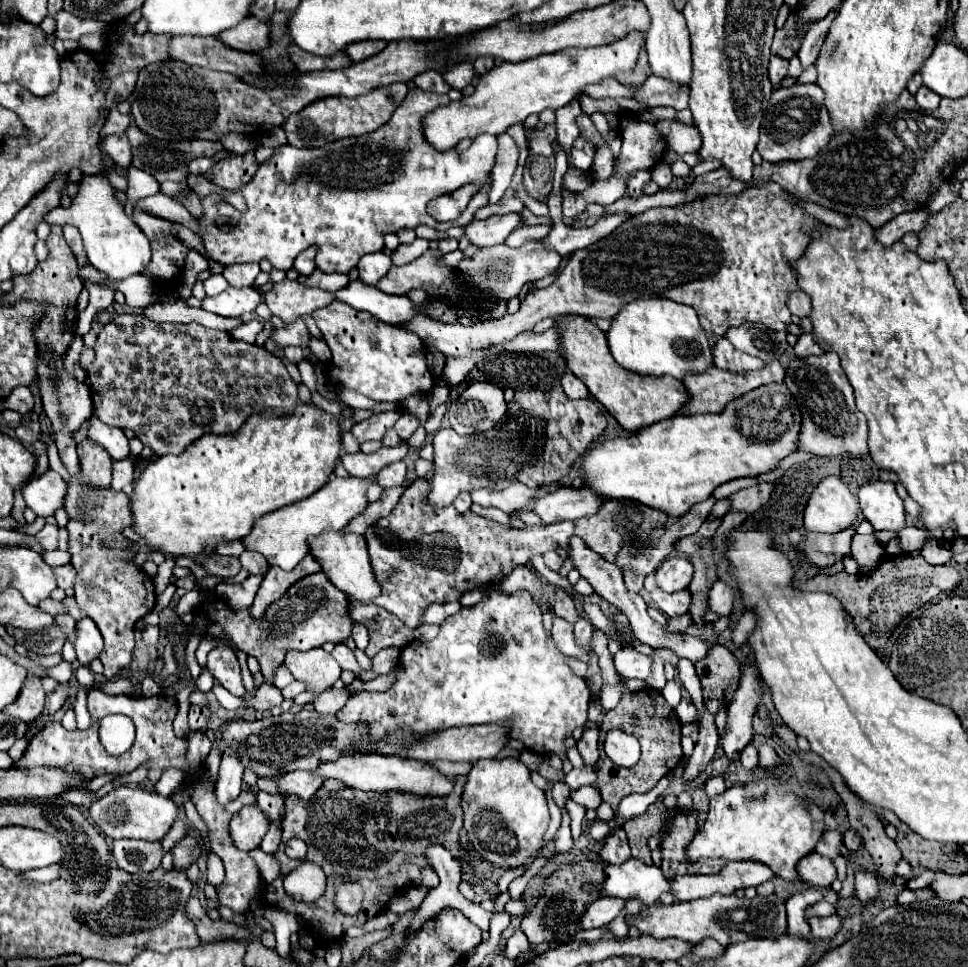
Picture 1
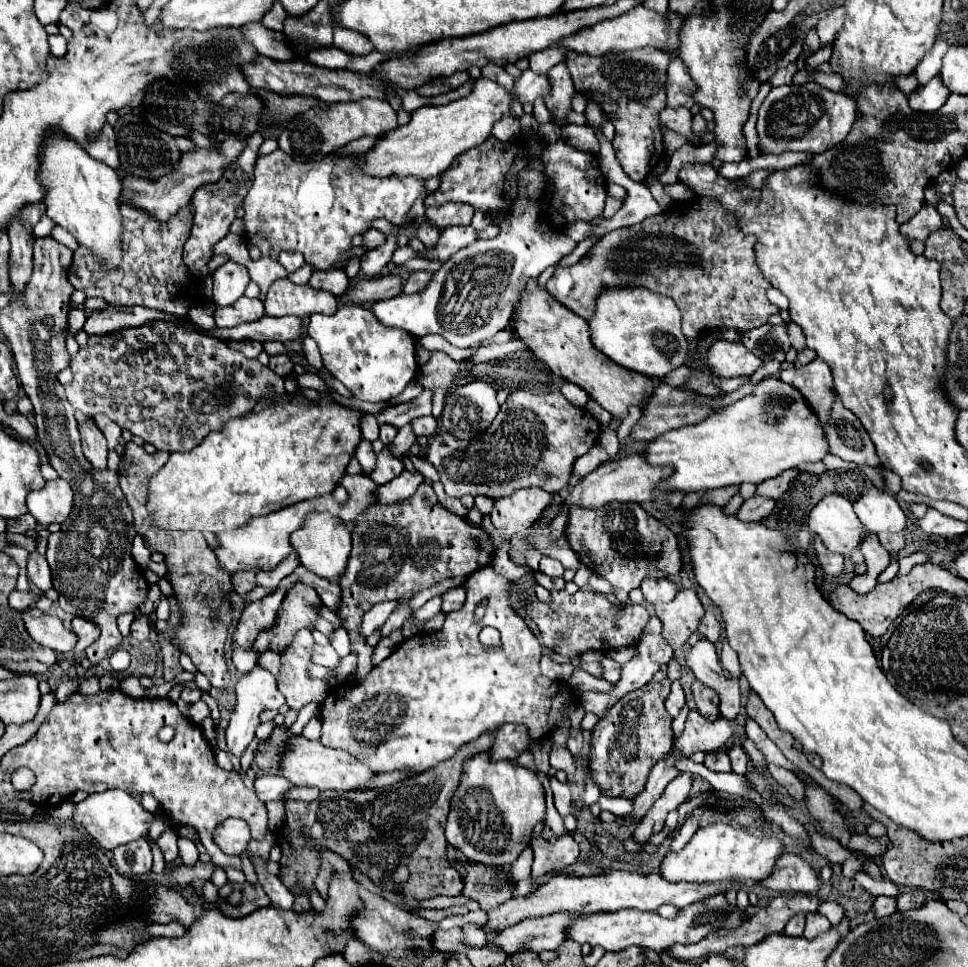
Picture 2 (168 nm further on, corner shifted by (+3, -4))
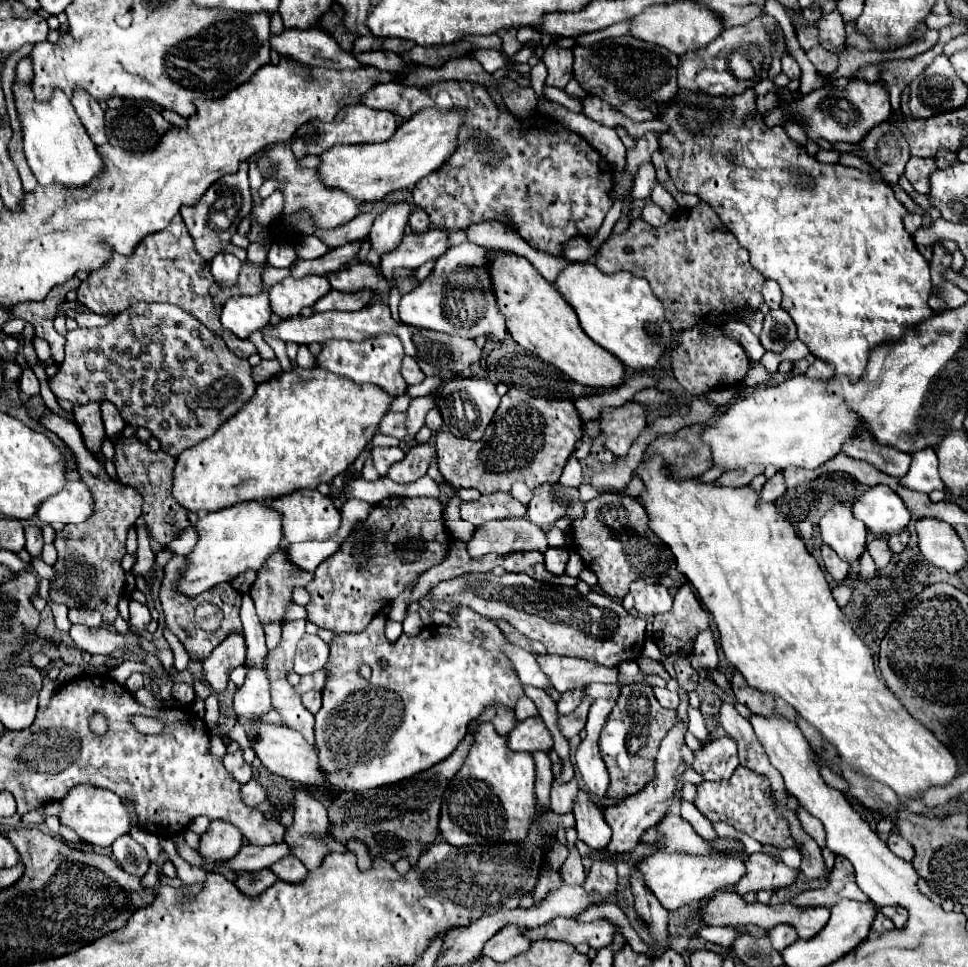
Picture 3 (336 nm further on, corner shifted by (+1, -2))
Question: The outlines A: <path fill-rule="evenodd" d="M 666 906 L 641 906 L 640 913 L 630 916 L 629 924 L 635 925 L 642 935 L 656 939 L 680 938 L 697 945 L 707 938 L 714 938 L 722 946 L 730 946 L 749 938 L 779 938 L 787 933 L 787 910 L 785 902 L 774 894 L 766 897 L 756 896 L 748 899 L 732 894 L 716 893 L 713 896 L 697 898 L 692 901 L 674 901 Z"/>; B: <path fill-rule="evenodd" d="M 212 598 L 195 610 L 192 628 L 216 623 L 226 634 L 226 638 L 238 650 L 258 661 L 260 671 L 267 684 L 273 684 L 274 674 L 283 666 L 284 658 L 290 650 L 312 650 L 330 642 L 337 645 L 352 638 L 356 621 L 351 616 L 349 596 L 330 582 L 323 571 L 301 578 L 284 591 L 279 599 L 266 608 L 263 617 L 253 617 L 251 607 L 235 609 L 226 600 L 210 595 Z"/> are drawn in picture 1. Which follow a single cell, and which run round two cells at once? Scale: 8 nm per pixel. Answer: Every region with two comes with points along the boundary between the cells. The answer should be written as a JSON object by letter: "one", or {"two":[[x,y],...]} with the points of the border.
{"A":"one","B":"one"}

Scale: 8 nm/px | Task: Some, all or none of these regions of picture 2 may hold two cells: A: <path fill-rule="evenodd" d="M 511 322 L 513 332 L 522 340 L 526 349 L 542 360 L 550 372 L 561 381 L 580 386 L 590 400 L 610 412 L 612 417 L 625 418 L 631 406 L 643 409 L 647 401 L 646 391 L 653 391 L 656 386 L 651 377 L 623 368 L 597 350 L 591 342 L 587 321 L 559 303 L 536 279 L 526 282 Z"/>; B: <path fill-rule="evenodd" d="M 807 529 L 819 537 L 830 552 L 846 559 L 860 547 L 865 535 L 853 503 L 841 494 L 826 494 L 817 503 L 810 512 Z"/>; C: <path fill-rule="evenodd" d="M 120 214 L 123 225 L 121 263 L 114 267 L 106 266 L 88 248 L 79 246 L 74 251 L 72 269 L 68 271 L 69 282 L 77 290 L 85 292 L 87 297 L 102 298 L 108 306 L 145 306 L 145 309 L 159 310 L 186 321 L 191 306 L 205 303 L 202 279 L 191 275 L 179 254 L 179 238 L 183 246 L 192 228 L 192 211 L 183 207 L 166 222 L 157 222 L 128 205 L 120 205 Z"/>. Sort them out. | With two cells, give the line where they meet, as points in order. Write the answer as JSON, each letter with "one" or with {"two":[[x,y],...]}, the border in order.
{"A":"one","B":"one","C":"one"}

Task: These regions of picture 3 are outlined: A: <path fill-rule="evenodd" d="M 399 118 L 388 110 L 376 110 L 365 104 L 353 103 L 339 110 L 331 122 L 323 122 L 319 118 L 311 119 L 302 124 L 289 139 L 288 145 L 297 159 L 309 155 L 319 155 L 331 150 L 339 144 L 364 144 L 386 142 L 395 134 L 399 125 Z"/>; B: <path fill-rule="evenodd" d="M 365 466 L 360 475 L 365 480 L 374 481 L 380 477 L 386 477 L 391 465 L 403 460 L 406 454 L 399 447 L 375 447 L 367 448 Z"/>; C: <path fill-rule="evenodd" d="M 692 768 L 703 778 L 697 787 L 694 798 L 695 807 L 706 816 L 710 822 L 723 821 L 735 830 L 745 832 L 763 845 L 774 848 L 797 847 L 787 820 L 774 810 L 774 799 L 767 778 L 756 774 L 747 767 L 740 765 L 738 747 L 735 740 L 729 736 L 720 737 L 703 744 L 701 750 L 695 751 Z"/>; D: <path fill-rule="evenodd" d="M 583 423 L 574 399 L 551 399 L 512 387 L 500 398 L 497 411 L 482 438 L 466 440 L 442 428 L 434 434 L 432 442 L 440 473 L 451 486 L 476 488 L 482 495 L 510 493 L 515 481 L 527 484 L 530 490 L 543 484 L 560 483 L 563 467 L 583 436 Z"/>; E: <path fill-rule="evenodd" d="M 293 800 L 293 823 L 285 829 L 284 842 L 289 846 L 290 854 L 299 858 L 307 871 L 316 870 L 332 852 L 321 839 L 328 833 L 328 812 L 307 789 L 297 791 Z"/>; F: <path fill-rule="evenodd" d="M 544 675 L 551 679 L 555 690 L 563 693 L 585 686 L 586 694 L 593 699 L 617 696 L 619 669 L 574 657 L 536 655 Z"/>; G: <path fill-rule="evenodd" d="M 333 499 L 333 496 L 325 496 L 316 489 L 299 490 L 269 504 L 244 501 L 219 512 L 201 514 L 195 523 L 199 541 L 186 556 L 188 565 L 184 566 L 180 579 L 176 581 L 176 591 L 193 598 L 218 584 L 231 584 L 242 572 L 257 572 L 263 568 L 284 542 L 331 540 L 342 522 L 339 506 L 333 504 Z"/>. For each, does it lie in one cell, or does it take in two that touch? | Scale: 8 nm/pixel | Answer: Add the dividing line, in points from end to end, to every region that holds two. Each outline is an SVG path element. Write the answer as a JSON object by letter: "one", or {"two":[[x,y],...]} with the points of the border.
{"A":"one","B":{"two":[[372,449],[371,460],[379,477]]},"C":{"two":[[740,765],[728,778],[704,781]]},"D":"one","E":"one","F":{"two":[[615,684],[591,682],[585,686]]},"G":{"two":[[268,504],[282,516],[281,536],[283,542]]}}

